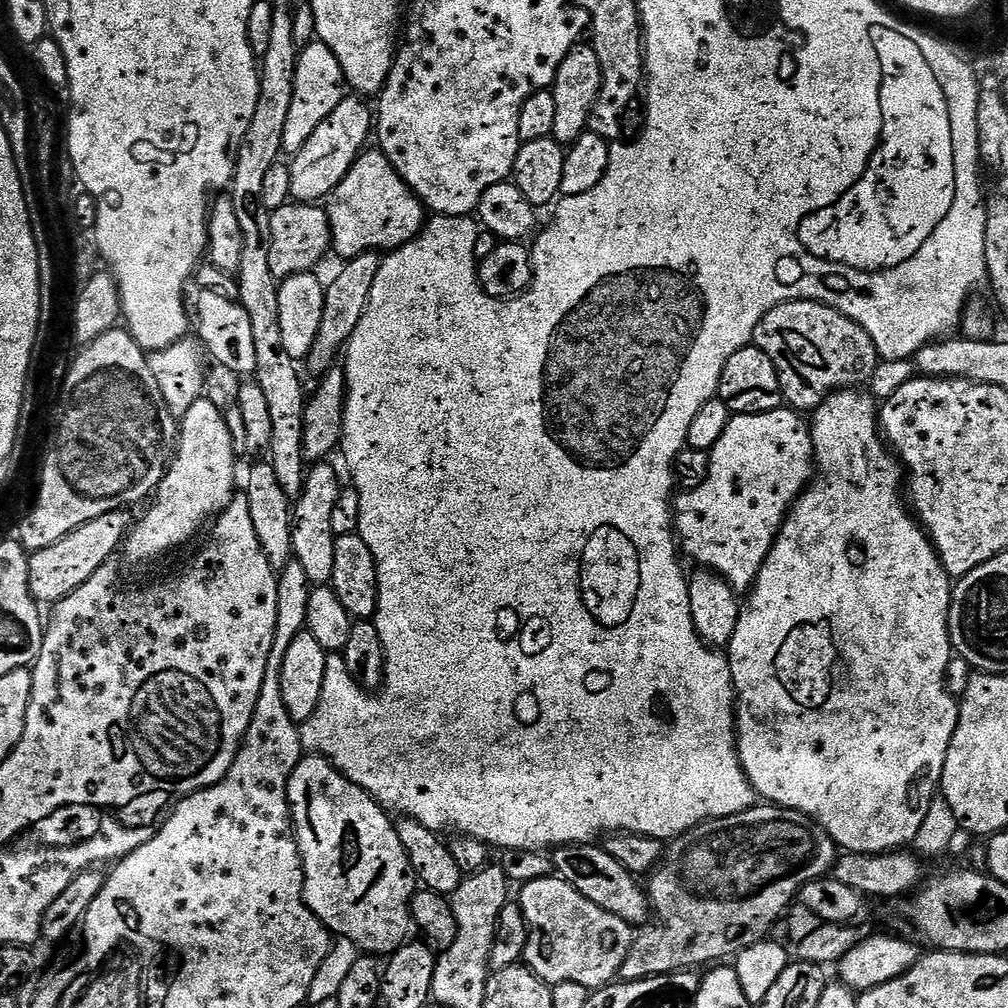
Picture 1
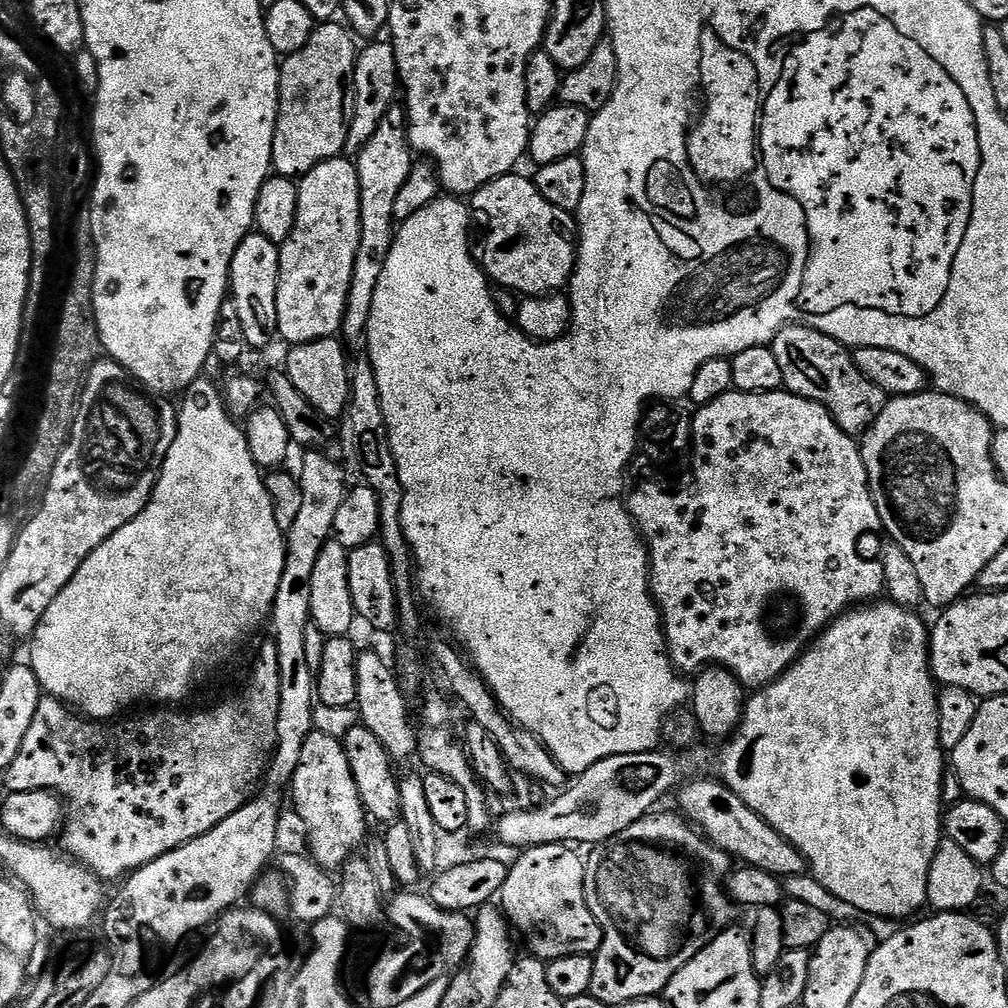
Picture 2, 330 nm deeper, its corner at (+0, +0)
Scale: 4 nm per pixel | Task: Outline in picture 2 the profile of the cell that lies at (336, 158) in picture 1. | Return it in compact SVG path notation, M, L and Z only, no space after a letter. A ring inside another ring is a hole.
M368 42L368 44L359 49L356 58L356 69L354 70L354 78L352 79L352 102L350 108L350 119L348 121L348 137L346 138L346 146L344 152L348 154L358 154L368 145L370 138L374 138L374 130L378 130L378 126L382 126L382 122L389 119L388 111L392 108L396 96L398 100L398 89L401 87L400 71L398 70L398 58L394 54L391 43L376 44L380 42Z

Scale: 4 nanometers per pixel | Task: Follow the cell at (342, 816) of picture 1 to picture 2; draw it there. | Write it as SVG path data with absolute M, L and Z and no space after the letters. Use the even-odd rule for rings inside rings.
M313 730L306 738L302 758L298 758L298 770L294 770L290 785L290 800L296 803L296 812L308 835L307 851L323 869L339 869L365 843L370 827L358 786L354 782L343 743L330 738L330 734Z

